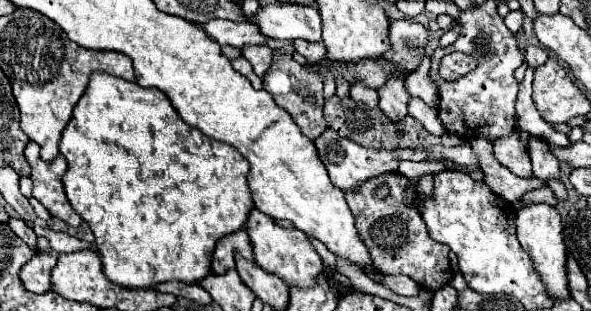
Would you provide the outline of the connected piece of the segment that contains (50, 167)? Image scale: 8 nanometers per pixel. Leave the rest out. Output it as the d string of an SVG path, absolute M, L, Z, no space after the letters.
M30 142L24 150L24 156L32 166L32 174L30 174L30 178L34 182L32 196L36 200L40 200L52 216L64 220L70 226L80 226L82 218L74 212L74 208L70 206L70 202L64 194L62 176L68 170L68 164L66 164L64 156L58 154L56 160L44 162L38 152L40 152L40 146L36 142Z

